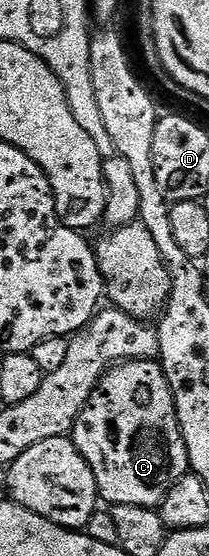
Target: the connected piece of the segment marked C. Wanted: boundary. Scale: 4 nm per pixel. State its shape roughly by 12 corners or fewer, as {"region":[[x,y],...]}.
{"region":[[155,359],[108,369],[69,436],[108,506],[189,472]]}

